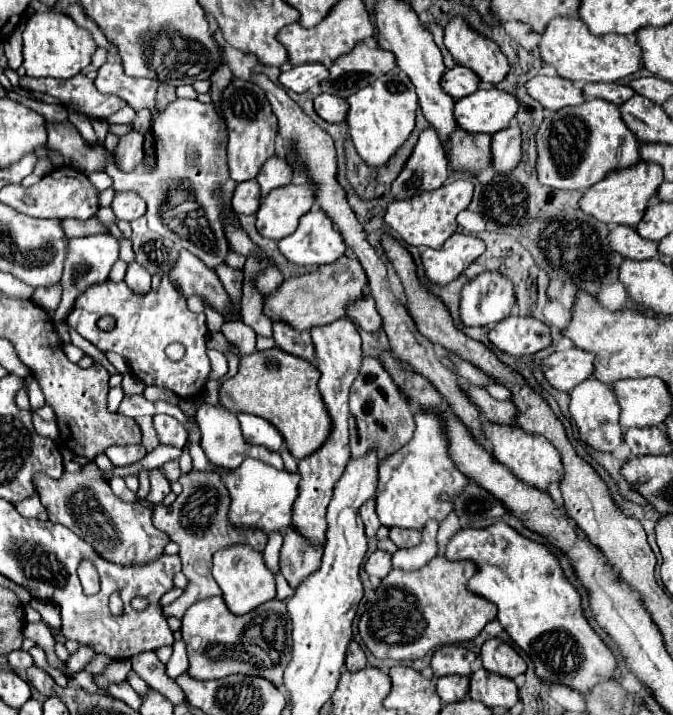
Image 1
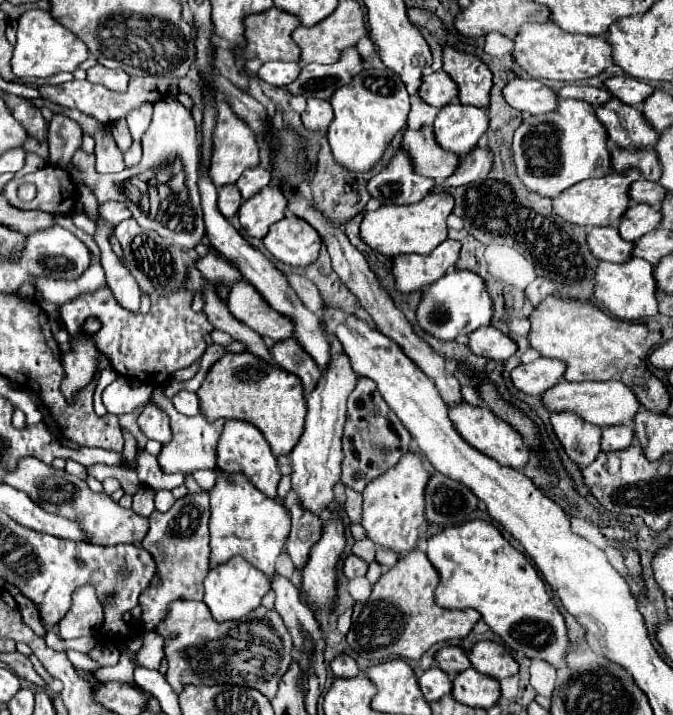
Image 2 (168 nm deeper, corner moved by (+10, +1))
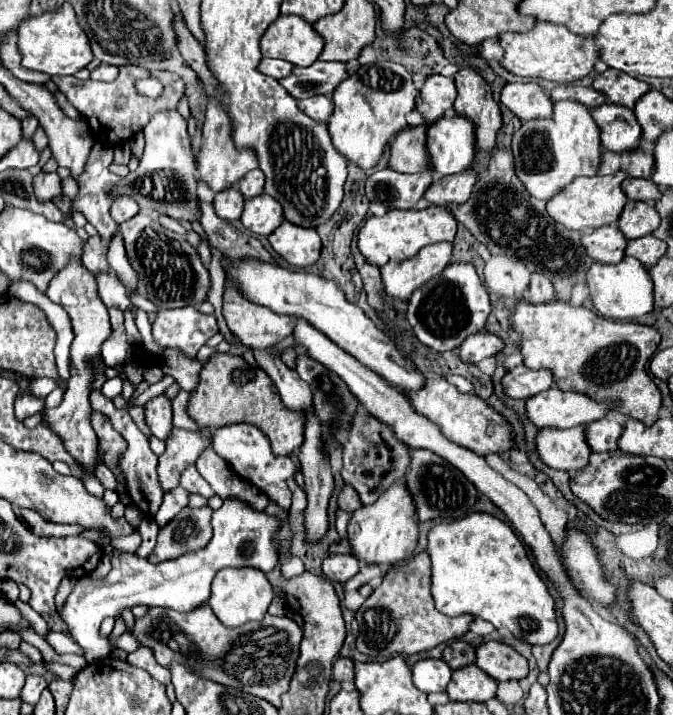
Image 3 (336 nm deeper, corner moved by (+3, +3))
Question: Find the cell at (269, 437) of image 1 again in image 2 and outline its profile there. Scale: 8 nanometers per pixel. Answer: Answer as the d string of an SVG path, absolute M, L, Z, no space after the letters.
M225 421L223 433L217 445L217 467L225 473L243 473L249 483L253 483L267 497L277 497L277 485L281 479L281 471L277 467L277 459L269 451L269 445L261 431L245 421Z

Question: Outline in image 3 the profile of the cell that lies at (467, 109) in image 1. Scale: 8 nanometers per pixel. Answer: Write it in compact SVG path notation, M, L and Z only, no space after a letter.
M448 113L428 127L428 151L432 171L454 175L474 161L476 125L458 113Z

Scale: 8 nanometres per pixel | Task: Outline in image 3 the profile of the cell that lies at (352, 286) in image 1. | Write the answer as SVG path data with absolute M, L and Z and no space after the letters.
M232 283L226 285L226 291L224 291L224 319L230 327L230 331L244 343L248 345L250 349L264 349L264 347L272 347L276 343L280 343L282 339L290 337L292 335L292 319L288 315L278 315L274 311L270 311L268 307L262 307L262 305L256 305L252 301L248 301L240 289Z

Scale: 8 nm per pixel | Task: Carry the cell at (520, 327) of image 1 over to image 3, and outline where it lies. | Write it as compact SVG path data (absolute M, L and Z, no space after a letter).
M476 333L470 335L462 345L460 345L460 357L462 361L468 363L480 363L486 357L496 357L504 349L504 341L494 335L494 333Z

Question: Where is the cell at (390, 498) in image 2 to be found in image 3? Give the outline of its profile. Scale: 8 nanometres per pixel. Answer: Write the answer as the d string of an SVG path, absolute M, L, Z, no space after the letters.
M396 481L378 497L378 501L360 507L348 525L348 541L360 561L380 565L410 559L418 543L418 519L412 493L408 493L408 485L404 485L404 481Z

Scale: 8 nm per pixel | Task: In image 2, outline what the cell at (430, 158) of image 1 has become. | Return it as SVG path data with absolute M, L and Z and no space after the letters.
M397 151L389 165L369 179L367 189L381 205L409 205L421 201L433 185L433 179L417 175L411 167L411 159L403 151Z

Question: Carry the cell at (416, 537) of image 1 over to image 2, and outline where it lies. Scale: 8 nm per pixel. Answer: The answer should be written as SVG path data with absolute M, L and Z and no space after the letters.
M377 547L375 561L377 561L379 565L391 569L391 567L397 563L397 555L395 555L395 551L389 551L389 549L383 549L383 547Z

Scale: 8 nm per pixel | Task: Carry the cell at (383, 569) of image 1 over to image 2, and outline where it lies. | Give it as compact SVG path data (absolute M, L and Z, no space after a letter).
M349 555L345 561L343 561L343 573L347 579L353 579L353 577L359 577L359 575L365 575L367 573L367 563L355 555Z

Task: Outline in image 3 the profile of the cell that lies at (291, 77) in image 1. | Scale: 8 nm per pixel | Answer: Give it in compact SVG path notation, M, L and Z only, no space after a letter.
M266 57L266 59L260 61L258 69L260 69L260 73L270 75L274 79L284 79L284 77L288 77L292 73L294 65L288 63L288 61L282 61L282 59L270 59L270 57Z

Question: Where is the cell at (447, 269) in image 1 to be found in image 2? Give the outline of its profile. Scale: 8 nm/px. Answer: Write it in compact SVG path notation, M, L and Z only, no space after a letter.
M445 239L429 255L397 255L391 263L391 273L395 277L395 289L399 293L411 293L433 281L441 279L459 259L457 241Z

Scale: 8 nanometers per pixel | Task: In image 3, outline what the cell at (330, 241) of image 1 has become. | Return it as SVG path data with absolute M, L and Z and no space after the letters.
M284 221L270 237L272 249L296 267L310 267L320 257L320 237L314 227L300 227Z

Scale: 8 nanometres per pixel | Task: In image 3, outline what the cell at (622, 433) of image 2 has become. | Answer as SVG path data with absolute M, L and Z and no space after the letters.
M600 419L588 427L588 445L592 451L616 451L622 427L612 419Z

